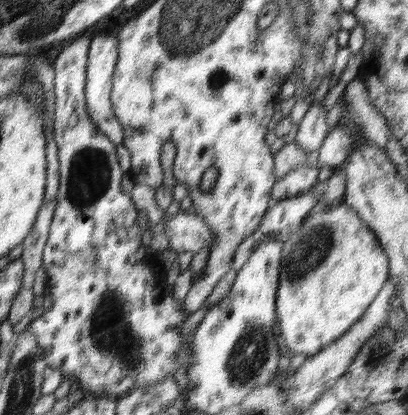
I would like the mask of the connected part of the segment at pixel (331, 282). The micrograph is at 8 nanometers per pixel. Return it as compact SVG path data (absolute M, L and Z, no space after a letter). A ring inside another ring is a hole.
M345 203L313 209L298 230L283 236L283 242L277 336L287 352L309 357L339 339L365 313L389 279L387 254L373 230Z

